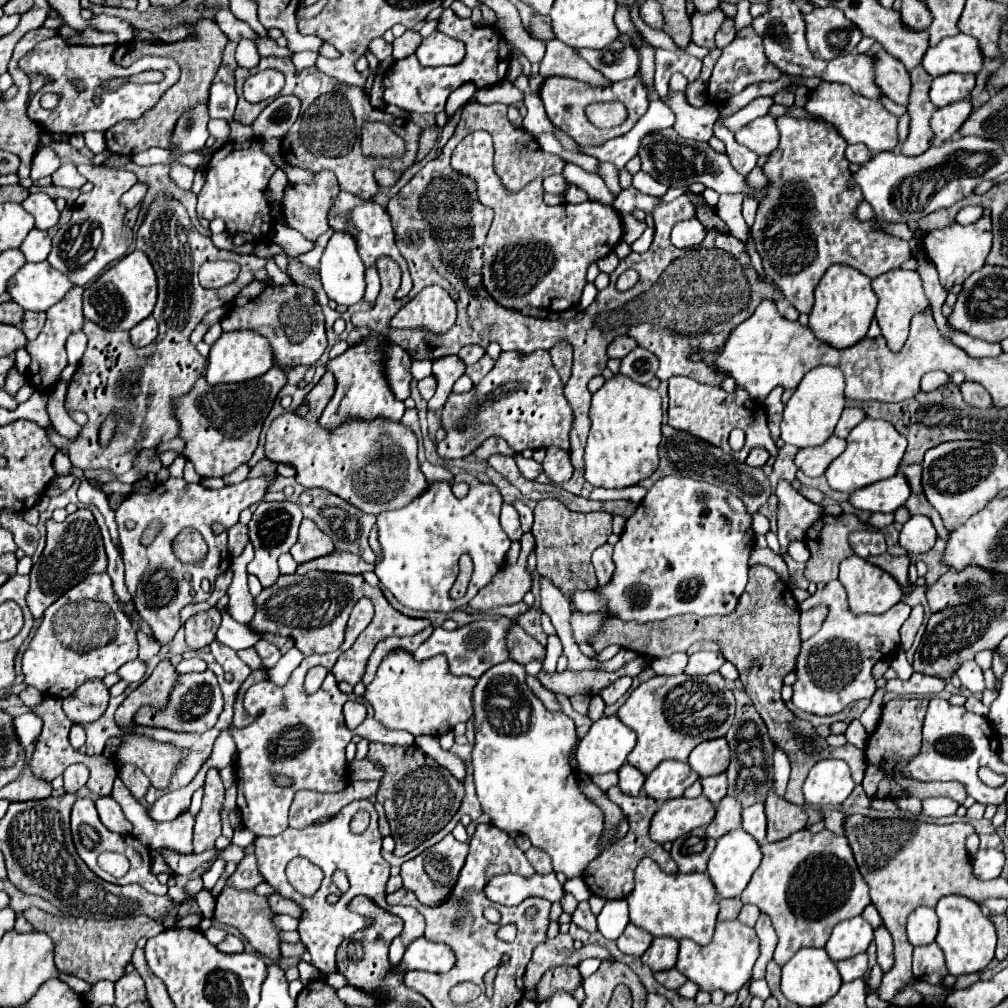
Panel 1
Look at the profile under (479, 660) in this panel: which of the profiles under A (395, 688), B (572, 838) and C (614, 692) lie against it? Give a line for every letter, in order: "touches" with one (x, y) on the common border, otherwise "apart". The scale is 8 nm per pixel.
A: touches (447, 664)
B: touches (492, 666)
C: apart

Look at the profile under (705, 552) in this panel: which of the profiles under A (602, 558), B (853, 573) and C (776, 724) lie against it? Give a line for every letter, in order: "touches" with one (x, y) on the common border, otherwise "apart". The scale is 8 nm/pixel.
A: touches (614, 568)
B: apart
C: touches (677, 615)

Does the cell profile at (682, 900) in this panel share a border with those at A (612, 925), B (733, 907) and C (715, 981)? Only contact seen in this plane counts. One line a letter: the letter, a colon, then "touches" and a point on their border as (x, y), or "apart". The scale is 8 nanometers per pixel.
A: touches (628, 909)
B: touches (718, 909)
C: touches (697, 942)

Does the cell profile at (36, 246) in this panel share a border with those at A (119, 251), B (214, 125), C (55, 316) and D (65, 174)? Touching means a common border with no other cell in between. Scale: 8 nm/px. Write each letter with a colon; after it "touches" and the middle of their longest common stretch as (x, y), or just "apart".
A: touches (50, 249)
B: apart
C: apart
D: apart

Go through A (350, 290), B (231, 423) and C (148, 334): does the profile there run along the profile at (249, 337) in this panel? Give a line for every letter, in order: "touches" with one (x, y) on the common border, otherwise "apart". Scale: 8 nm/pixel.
A: apart
B: touches (235, 382)
C: apart

